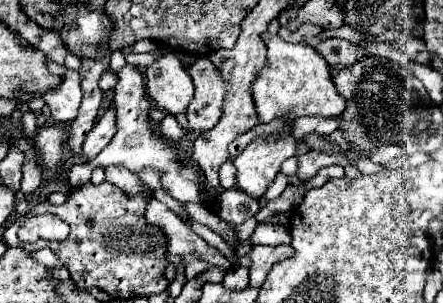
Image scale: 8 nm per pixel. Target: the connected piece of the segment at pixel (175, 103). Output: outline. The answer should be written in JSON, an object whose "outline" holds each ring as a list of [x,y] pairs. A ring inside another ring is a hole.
{"outline":[[[165,53],[145,69],[145,95],[155,109],[169,115],[187,111],[193,99],[193,81],[175,53]]]}

